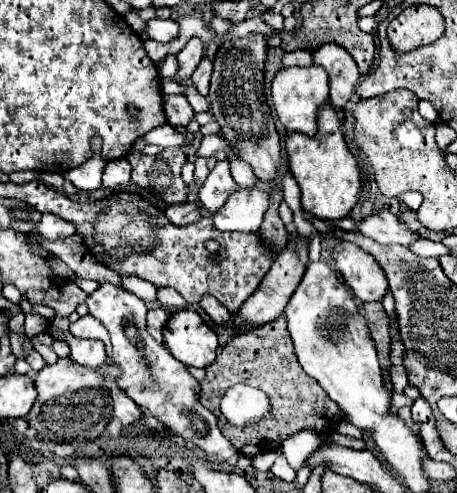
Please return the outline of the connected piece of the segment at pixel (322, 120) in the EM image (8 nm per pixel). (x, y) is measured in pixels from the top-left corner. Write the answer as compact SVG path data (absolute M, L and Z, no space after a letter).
M324 104L320 106L316 116L318 116L318 132L314 136L304 136L296 132L288 134L286 152L290 160L290 172L302 190L302 208L314 214L316 218L328 222L350 214L350 210L358 202L362 182L358 162L344 142L338 112L330 104Z

